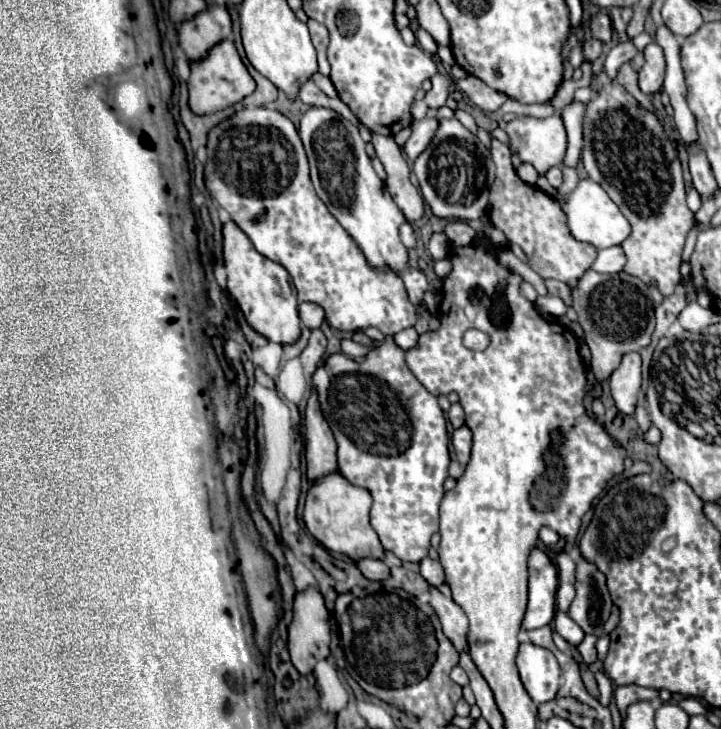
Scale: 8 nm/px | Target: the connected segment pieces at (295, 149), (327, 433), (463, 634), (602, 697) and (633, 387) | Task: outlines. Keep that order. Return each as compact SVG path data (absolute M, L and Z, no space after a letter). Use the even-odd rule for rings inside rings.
M244 107L208 131L206 153L204 183L212 199L230 213L232 221L248 235L264 257L280 263L290 273L300 301L318 303L324 309L326 321L334 329L354 333L366 327L378 327L384 335L394 335L416 323L418 317L408 301L402 279L390 269L368 267L352 237L348 237L342 225L332 213L328 213L320 197L316 197L302 141L294 123L286 115L266 107Z
M312 389L312 395L306 405L304 415L306 425L306 461L308 461L308 479L314 481L330 471L336 471L336 441L324 419L318 403L318 391Z
M430 589L430 605L434 607L444 635L456 647L458 653L468 653L468 617L466 613L450 599L444 597L438 589Z
M596 672L595 679L598 684L599 689L599 701L603 706L608 706L613 697L613 687L612 682L604 672Z
M628 353L624 355L620 367L610 375L612 399L620 413L634 415L638 393L640 393L640 355Z

